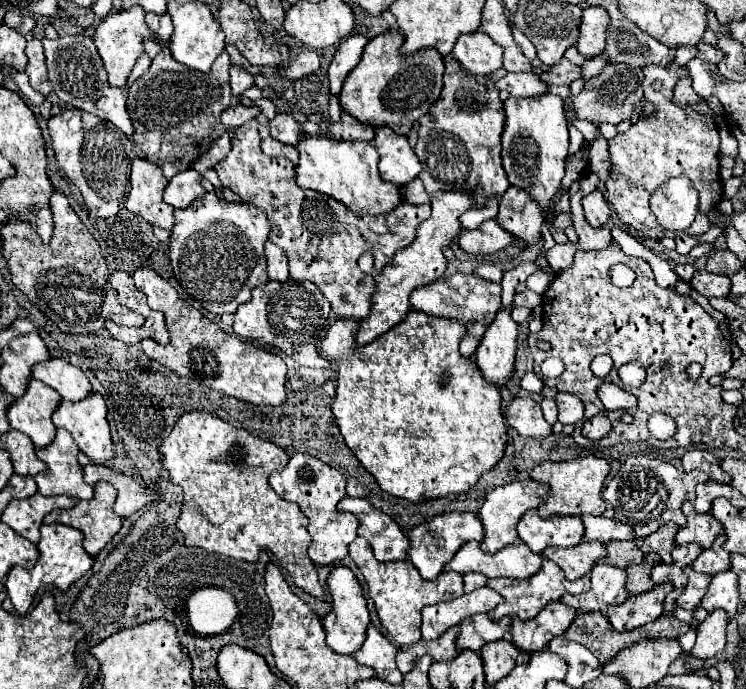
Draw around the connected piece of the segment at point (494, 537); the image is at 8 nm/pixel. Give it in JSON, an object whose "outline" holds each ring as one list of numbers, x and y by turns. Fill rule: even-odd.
{"outline":[[527,478,527,480,515,480,511,484,499,486,493,492,489,492,487,498,485,498,485,502,483,502,483,508,479,512,479,518,481,518,483,528,485,528,485,540,481,542,481,550,487,552,487,554,495,554,501,548,517,542,519,540,517,522,521,520,521,516,525,512,539,508,545,502,545,498,547,498,547,486,539,484,539,482,531,480,531,478]]}

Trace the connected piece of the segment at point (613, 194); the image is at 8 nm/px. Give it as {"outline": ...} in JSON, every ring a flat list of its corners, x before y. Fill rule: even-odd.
{"outline":[[671,62,671,68,659,68,659,66,647,66,643,68,645,80,645,100,653,102,657,106,657,112,651,118,643,118,623,134,617,134,613,140,609,140,609,154,611,154,611,178,605,182,607,188,607,200,615,208,619,220,639,232,645,238,661,240,663,236,671,236,671,232,663,230,661,224,655,220,649,198,651,192,669,180,671,176,687,176,693,180,693,186,699,192,701,204,699,211,692,223,692,236,698,237,707,232,709,220,707,212,713,208,711,198,723,198,723,186,719,178,719,132,717,126,711,124,711,120,703,120,703,116,695,116,689,108,675,108,671,104,671,92,675,88,675,80,679,76,689,76,687,68,679,68,675,62],[703,200,709,200,709,204,703,204]]}

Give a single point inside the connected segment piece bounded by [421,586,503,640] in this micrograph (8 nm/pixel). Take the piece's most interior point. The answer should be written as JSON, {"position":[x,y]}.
{"position":[436,619]}

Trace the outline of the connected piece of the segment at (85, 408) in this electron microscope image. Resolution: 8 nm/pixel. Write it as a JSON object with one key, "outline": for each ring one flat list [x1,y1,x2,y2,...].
{"outline":[[97,392,87,396,87,400,81,400,75,404,63,400,53,414,53,424,55,424,55,428,65,428,67,432,71,432,79,450,83,454,87,454,93,462,107,464,109,460,115,458,113,442,111,442,111,434,109,434,109,424,107,424,107,406,105,406,105,400]]}

